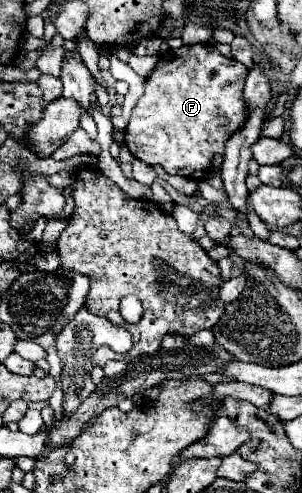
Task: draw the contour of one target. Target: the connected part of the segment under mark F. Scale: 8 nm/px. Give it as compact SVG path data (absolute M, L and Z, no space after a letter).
M183 45L181 49L171 49L159 57L157 67L145 81L145 93L131 111L129 125L125 129L125 145L133 157L155 165L159 163L169 175L181 175L189 179L207 179L211 173L211 155L223 153L225 141L235 133L245 121L243 103L243 83L245 65L221 55L213 45Z

